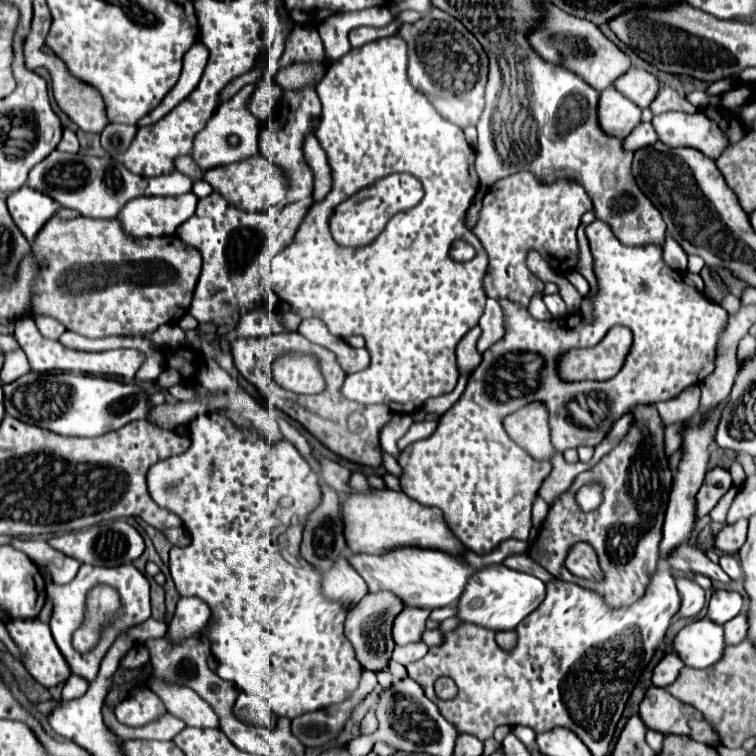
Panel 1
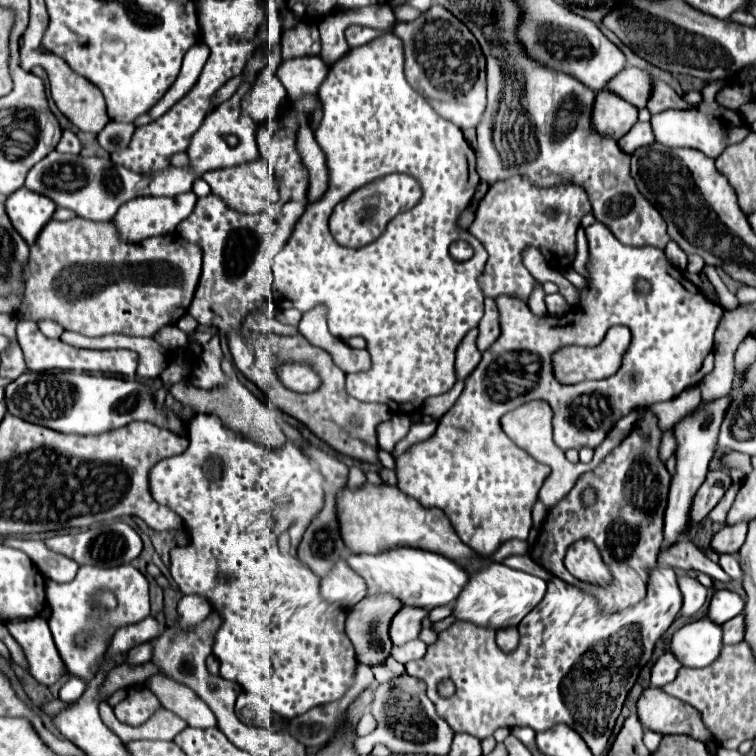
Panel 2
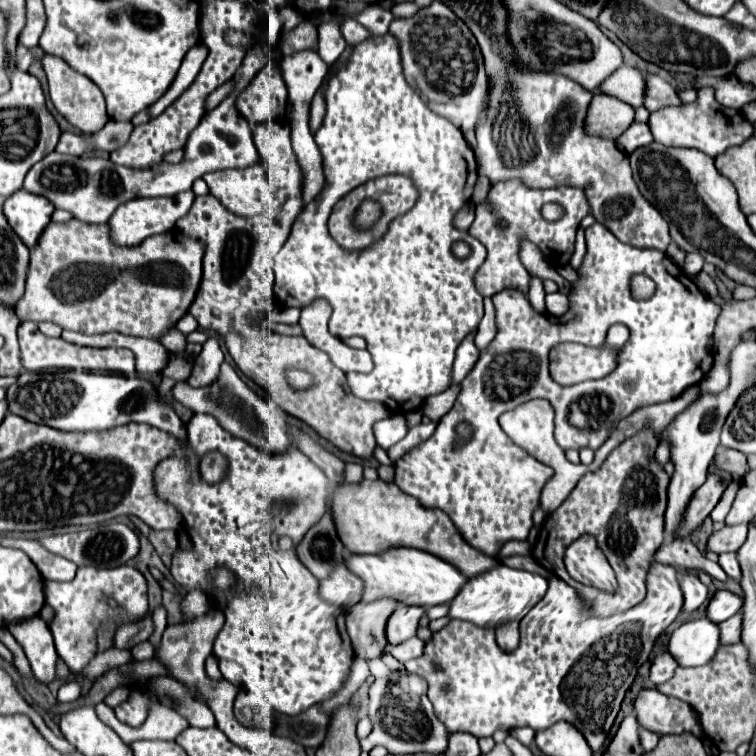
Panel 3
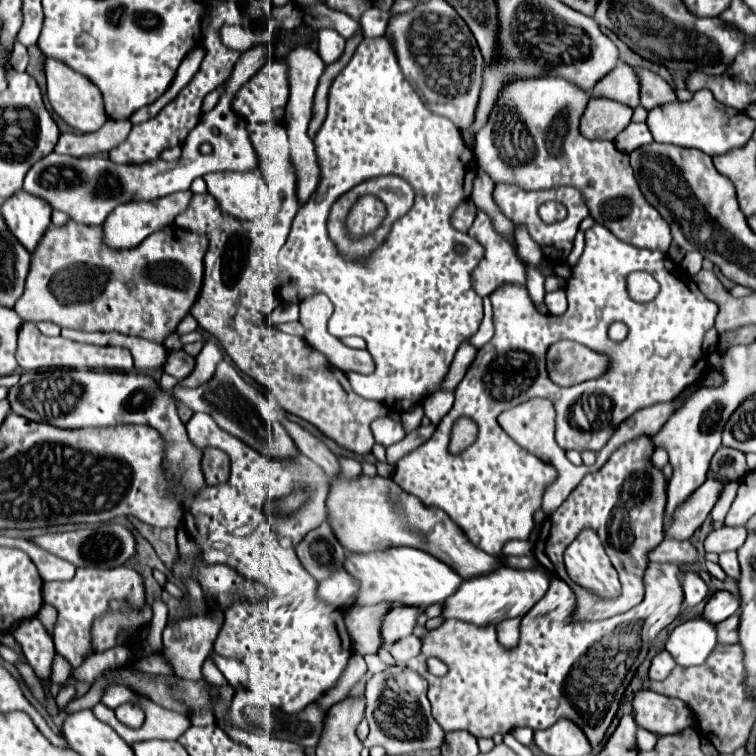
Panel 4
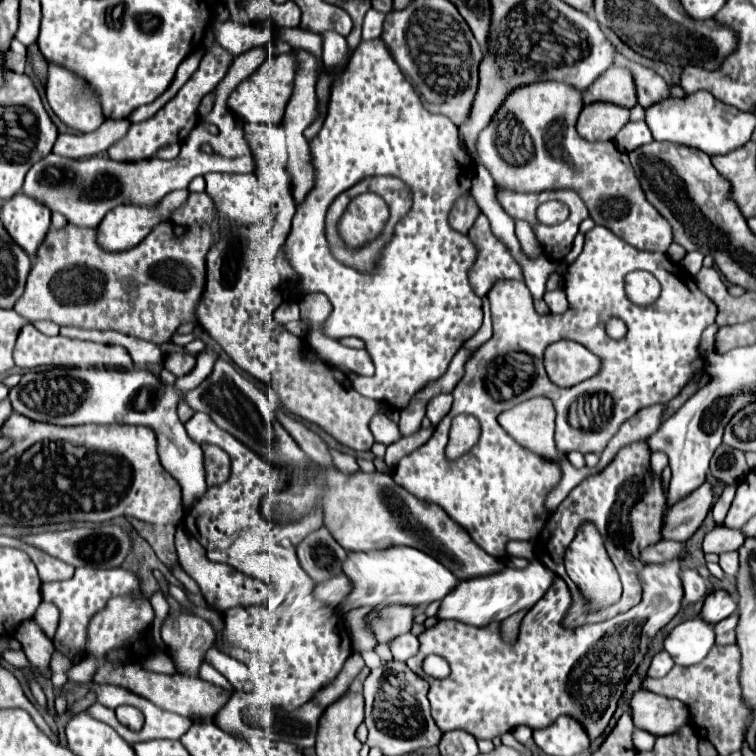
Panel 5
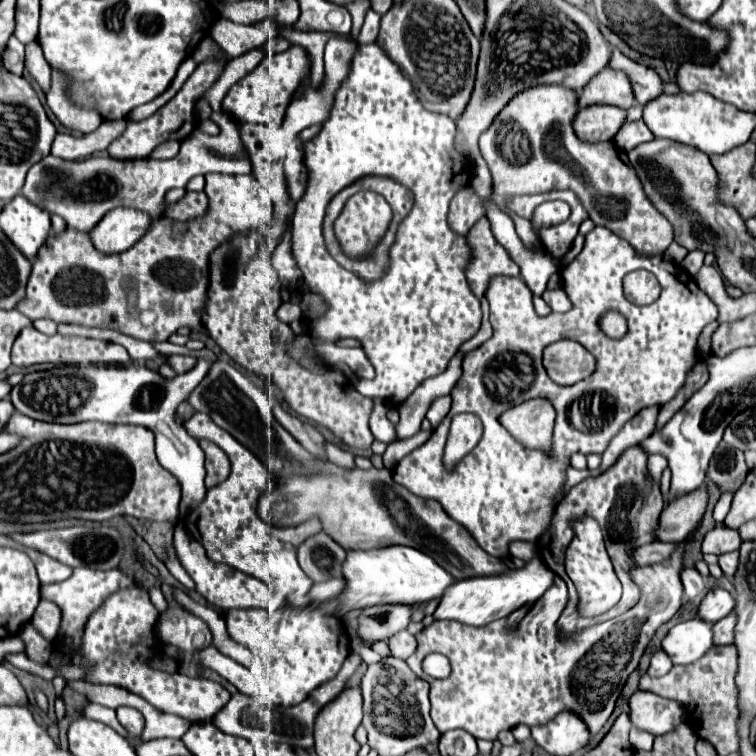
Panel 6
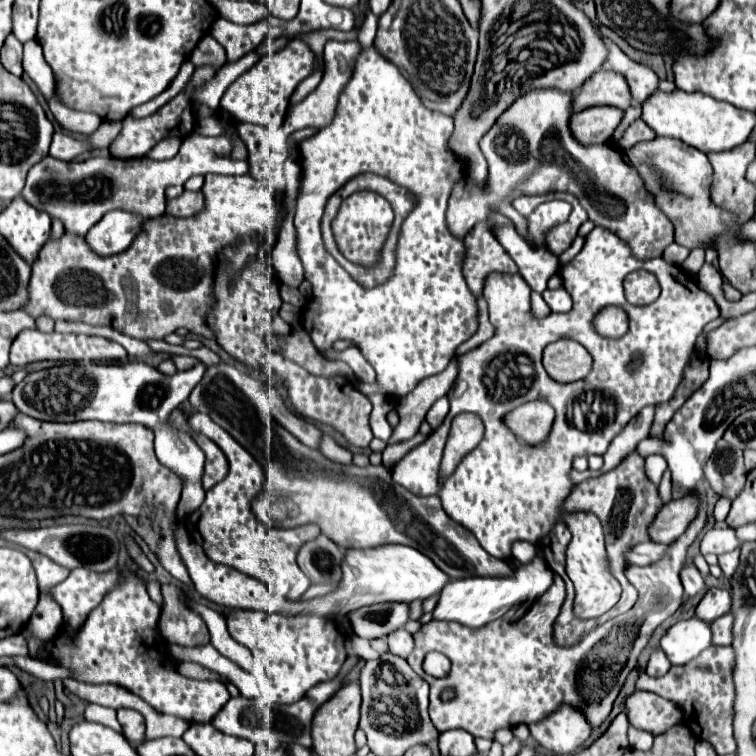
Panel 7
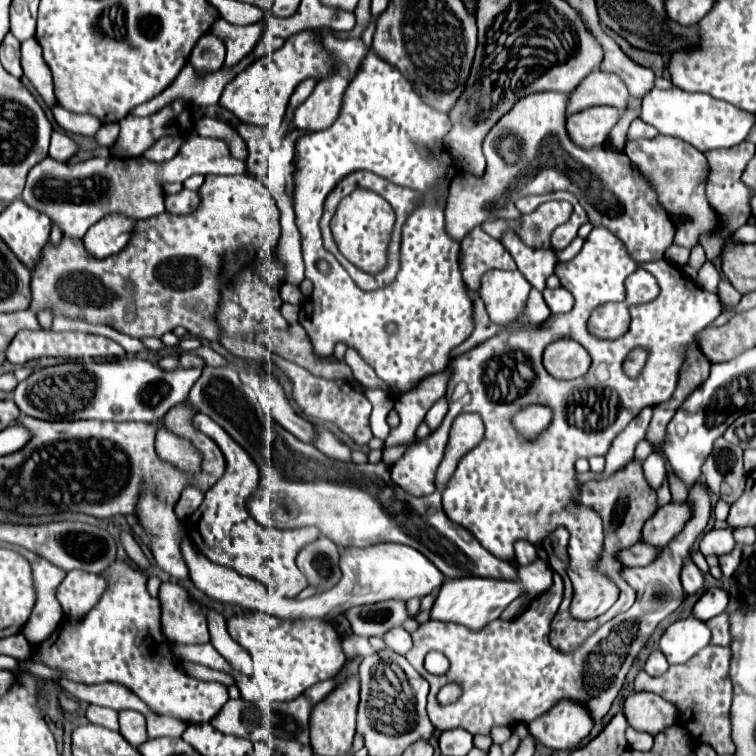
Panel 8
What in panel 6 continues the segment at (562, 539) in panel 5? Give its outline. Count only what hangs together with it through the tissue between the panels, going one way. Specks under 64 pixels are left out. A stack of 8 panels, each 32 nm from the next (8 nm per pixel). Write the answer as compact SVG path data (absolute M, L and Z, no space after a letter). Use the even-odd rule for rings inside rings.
M632 446L626 448L614 466L610 466L606 472L598 474L598 476L590 476L584 482L580 482L578 486L574 486L568 496L558 504L556 514L552 516L552 522L548 526L548 530L536 540L536 550L538 556L544 560L544 564L558 574L564 582L568 580L568 608L566 612L560 616L558 620L558 628L562 634L574 634L580 628L588 628L592 624L604 622L608 618L614 618L618 614L624 614L626 610L630 610L632 606L636 606L636 602L640 600L640 588L634 584L632 580L632 570L636 568L636 562L632 558L634 550L638 546L650 544L656 540L656 530L658 530L658 522L660 522L660 514L664 510L664 496L660 492L660 484L656 480L652 480L652 476L648 474L648 454L642 450L642 446ZM584 516L592 516L604 534L604 542L606 542L606 550L608 556L614 564L614 570L624 586L624 594L620 598L620 602L610 608L608 612L604 612L602 616L592 616L592 618L584 618L578 612L578 592L572 584L572 580L566 576L564 564L562 564L562 552L568 548L570 540L574 538L574 522L584 518Z

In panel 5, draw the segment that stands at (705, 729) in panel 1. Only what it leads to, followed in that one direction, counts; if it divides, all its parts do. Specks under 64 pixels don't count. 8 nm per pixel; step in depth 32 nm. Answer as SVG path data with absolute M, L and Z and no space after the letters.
M638 690L630 700L630 708L636 728L654 736L674 734L682 726L690 724L690 712L680 700L654 694L650 690Z

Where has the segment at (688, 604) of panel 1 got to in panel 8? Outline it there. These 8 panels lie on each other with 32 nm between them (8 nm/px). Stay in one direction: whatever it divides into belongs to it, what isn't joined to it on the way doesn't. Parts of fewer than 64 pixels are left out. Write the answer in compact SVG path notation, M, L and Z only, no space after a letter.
M686 560L684 562L684 568L682 568L682 586L684 586L684 594L686 596L692 596L692 594L698 594L702 588L704 588L704 578L702 578L702 572L696 568L696 564L692 560Z

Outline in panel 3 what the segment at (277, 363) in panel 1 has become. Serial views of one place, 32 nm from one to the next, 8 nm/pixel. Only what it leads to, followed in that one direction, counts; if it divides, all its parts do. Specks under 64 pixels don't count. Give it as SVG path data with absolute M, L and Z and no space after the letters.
M288 368L285 373L285 378L290 386L294 386L296 390L306 390L314 380L308 372L300 370L300 368Z

